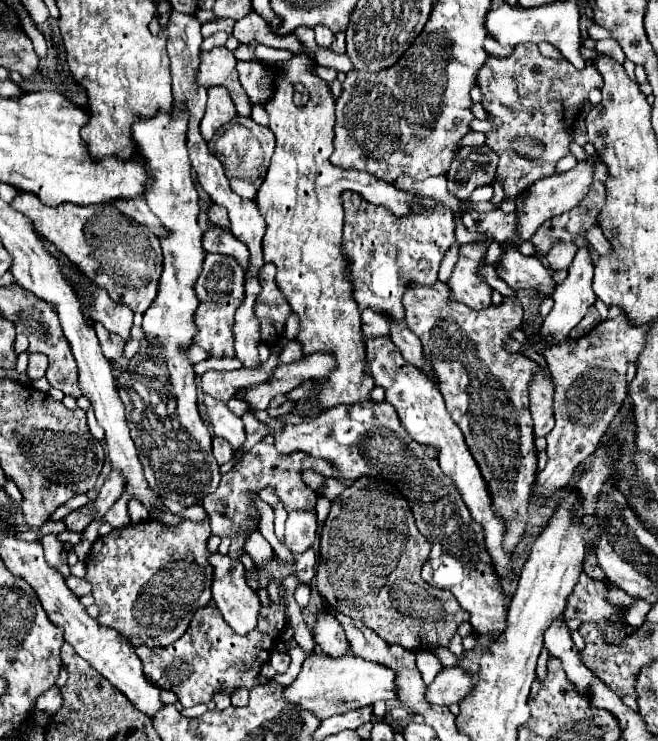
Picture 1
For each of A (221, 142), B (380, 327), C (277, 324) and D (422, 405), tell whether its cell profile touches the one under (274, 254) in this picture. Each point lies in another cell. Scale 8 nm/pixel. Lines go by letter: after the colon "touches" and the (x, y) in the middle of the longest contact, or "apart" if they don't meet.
A: touches (270, 160)
B: touches (361, 327)
C: touches (278, 287)
D: touches (368, 363)

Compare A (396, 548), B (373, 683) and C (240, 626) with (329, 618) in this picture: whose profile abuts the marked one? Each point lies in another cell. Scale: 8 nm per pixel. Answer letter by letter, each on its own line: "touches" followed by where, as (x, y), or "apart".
A: touches (329, 606)
B: touches (332, 656)
C: apart

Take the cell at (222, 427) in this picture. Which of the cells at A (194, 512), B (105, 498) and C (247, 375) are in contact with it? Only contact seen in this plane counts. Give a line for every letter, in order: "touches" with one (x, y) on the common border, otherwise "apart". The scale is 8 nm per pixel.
A: apart
B: apart
C: touches (214, 398)

